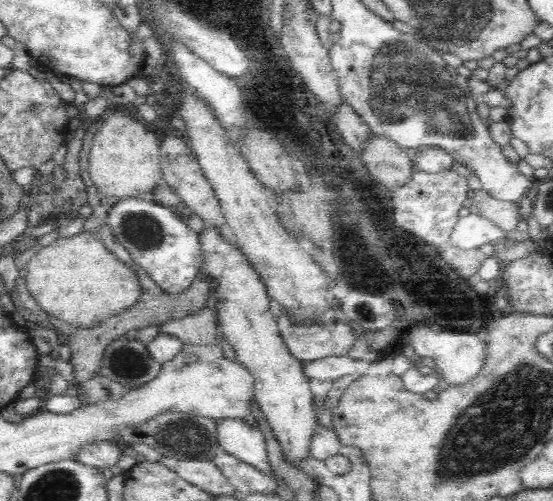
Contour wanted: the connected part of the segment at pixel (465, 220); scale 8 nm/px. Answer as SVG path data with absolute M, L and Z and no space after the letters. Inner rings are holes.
M469 213L466 217L460 217L452 233L452 243L456 247L480 247L486 243L497 244L501 241L502 230L492 223L488 218L480 216L478 213Z

